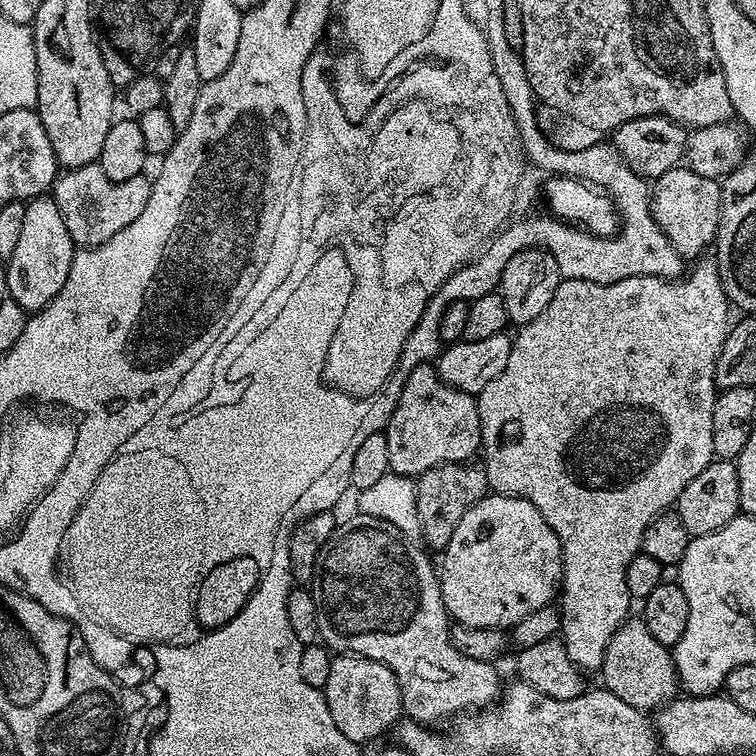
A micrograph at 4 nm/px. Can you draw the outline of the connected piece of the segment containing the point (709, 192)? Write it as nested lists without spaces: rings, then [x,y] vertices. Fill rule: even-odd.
[[[677,166],[651,181],[650,191],[652,217],[658,222],[662,234],[666,234],[670,246],[674,246],[674,250],[685,258],[696,258],[707,253],[704,251],[707,248],[709,251],[720,225],[721,185],[710,178],[702,178],[702,174],[694,174],[694,170],[687,166]]]

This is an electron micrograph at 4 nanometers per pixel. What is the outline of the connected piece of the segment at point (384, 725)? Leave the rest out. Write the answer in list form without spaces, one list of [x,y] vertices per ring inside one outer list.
[[[355,654],[333,655],[330,678],[326,678],[326,686],[322,691],[330,706],[330,718],[334,718],[334,726],[338,726],[338,730],[342,730],[342,734],[356,744],[363,745],[364,740],[382,735],[401,719],[400,687],[394,674],[381,660]]]

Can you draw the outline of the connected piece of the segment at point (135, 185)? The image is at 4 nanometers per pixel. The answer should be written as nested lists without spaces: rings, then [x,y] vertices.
[[[99,163],[70,168],[57,175],[50,195],[62,214],[62,222],[66,222],[66,230],[70,230],[73,245],[81,249],[97,248],[118,234],[118,230],[134,222],[134,218],[142,214],[146,202],[150,202],[152,180],[146,177],[147,175],[141,174],[126,178],[124,182],[114,182],[102,174]]]

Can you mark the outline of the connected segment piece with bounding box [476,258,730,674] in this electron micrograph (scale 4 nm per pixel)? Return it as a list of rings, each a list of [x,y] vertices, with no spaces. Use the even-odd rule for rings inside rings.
[[[700,258],[696,264],[687,269],[684,275],[675,280],[665,280],[662,276],[635,276],[622,278],[613,284],[602,282],[586,282],[585,280],[561,279],[558,290],[554,290],[554,298],[546,305],[546,310],[534,318],[534,322],[523,325],[520,333],[515,333],[510,350],[510,358],[506,358],[506,366],[502,366],[502,374],[486,382],[486,386],[476,396],[478,418],[480,419],[480,447],[482,449],[482,467],[488,487],[493,493],[502,496],[517,496],[530,502],[546,518],[550,530],[560,543],[564,559],[562,587],[558,592],[560,610],[559,639],[564,641],[566,654],[576,667],[585,673],[603,669],[606,646],[610,638],[620,629],[621,624],[629,619],[628,612],[634,604],[630,590],[626,590],[626,570],[636,556],[641,555],[640,543],[646,526],[656,516],[667,513],[675,505],[676,499],[710,466],[716,456],[714,450],[714,402],[718,395],[716,387],[716,363],[722,350],[722,342],[726,342],[730,319],[728,308],[730,301],[724,292],[724,283],[716,269],[715,259]]]

